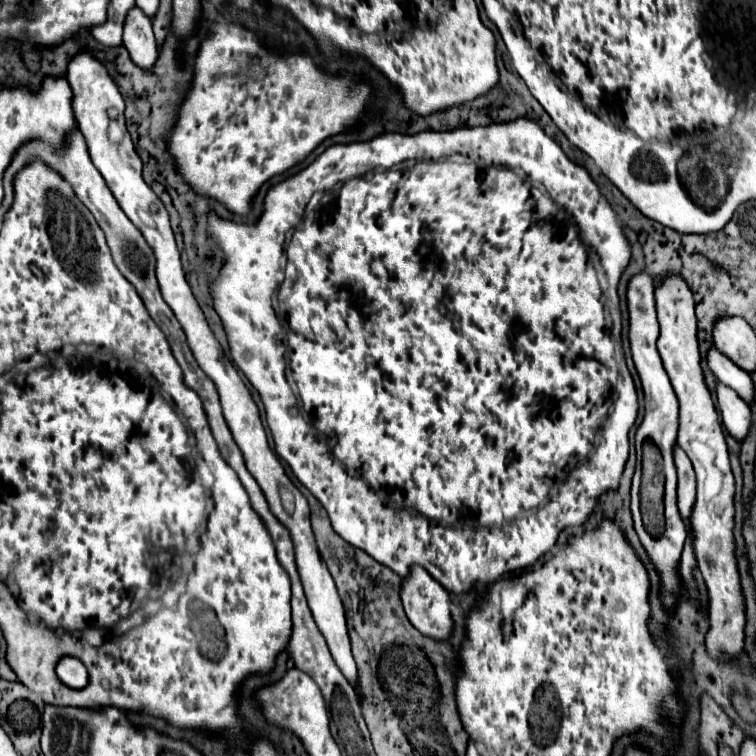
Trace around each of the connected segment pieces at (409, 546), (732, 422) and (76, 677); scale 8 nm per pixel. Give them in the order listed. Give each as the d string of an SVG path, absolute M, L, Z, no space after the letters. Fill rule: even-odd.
M518 118L518 120L512 120L512 122L502 122L502 124L490 124L490 126L478 126L478 128L454 128L454 130L448 130L448 132L420 132L420 134L414 134L414 136L404 136L404 134L382 134L382 136L378 136L378 138L374 138L374 140L372 140L372 142L354 142L354 144L338 144L338 146L330 146L330 148L328 148L328 150L326 150L326 152L324 152L324 154L320 154L320 156L318 156L318 158L316 158L316 160L314 160L314 162L312 162L312 164L310 164L310 166L306 166L306 168L304 168L304 170L300 170L300 172L298 172L298 174L296 174L296 176L290 176L290 178L286 178L286 180L284 180L284 182L280 182L280 184L276 184L276 186L272 186L272 188L270 188L270 190L268 190L268 194L266 194L266 198L264 198L264 208L266 208L266 210L264 210L264 214L262 214L262 218L260 218L260 220L258 220L258 224L256 224L256 226L248 226L248 224L236 224L236 222L226 222L226 220L220 220L220 218L218 218L218 216L216 216L216 214L212 214L212 216L210 216L210 220L208 220L208 234L210 234L210 236L212 236L212 238L214 238L214 240L216 240L216 242L218 242L218 244L220 244L220 248L222 248L222 250L224 250L224 254L226 254L226 264L224 264L224 272L220 272L220 280L216 280L216 312L218 312L218 314L220 314L220 318L222 318L222 322L224 322L224 328L226 328L226 334L228 334L228 342L230 342L230 350L232 350L232 358L234 358L234 362L236 362L236 364L238 364L238 368L240 368L240 370L242 370L242 372L244 372L244 376L246 376L246 378L248 378L248 382L250 382L250 384L252 384L252 386L254 386L254 388L256 388L256 390L258 390L258 394L260 394L260 398L262 398L262 402L264 402L264 408L266 408L266 420L268 420L268 426L270 426L270 432L272 432L272 438L274 438L274 444L276 444L276 454L278 454L278 456L280 456L280 458L284 458L284 460L286 460L286 462L288 462L288 466L290 466L290 468L292 468L292 472L294 472L294 476L296 476L296 478L298 478L298 480L300 480L300 482L302 482L302 484L304 484L304 486L306 486L306 488L308 488L308 490L310 490L310 492L312 492L312 494L314 494L314 496L316 496L316 498L318 498L318 500L320 500L320 502L322 502L322 506L324 506L324 508L326 508L326 512L328 512L328 516L330 516L330 520L332 520L332 526L334 526L334 530L336 530L336 532L338 532L338 534L340 534L340 536L342 536L342 538L344 538L344 540L346 540L346 542L350 542L350 544L354 544L354 546L356 546L356 548L362 548L362 550L364 550L364 552L368 552L368 554L370 554L370 556L372 556L372 558L374 558L374 560L378 560L378 562L380 562L380 564L384 564L384 566L388 566L388 568L392 568L392 570L394 570L394 572L396 572L396 574L398 574L398 576L402 576L402 578L404 578L404 576L406 576L406 574L408 574L408 570L410 570L410 566L414 566L414 564L416 564L416 566L422 566L422 568L424 568L424 570L428 570L428 572L430 572L430 576L434 576L434 580L438 580L438 582L440 582L440 584L442 584L442 586L444 586L444 588L446 588L446 590L448 590L448 592L454 592L454 594L462 594L462 592L466 592L466 590L470 590L470 588L472 588L472 584L474 584L474 582L490 582L490 580L496 580L496 578L500 578L500 576L502 576L502 574L504 574L504 572L512 572L512 570L518 570L518 568L526 568L526 566L530 566L530 564L534 564L534 562L536 562L536 560L538 560L538 558L540 558L540 556L542 556L542 554L544 554L544 552L546 552L546 550L550 550L550 548L552 548L552 546L554 546L554 544L556 544L556 538L558 538L558 534L560 534L560 532L562 532L562 530L564 530L564 528L566 528L566 526L578 526L578 524L582 524L582 522L584 522L584 520L586 520L586 518L588 518L588 514L590 514L590 512L592 512L592 506L594 506L594 504L596 504L596 500L598 500L598 498L600 498L600 496L602 496L602 494L604 494L604 492L606 492L606 490L616 490L616 488L618 488L618 480L620 480L620 476L622 476L622 470L624 470L624 464L626 464L626 460L628 460L628 430L630 430L630 426L632 426L632 424L634 424L634 420L636 420L636 414L638 414L638 409L639 409L639 402L638 402L638 395L637 395L637 391L636 391L636 387L635 387L635 384L634 384L634 382L632 382L632 378L630 378L630 372L628 372L628 368L626 368L626 362L624 362L624 354L622 354L622 346L620 346L620 338L618 338L618 336L620 336L620 310L618 310L618 307L619 307L619 296L618 296L618 293L617 293L617 286L618 286L618 283L619 283L619 280L620 280L620 274L622 274L622 270L624 270L624 268L626 268L626 266L628 266L628 260L630 260L630 244L628 244L628 240L626 240L626 236L624 236L624 232L622 232L622 228L620 228L620 222L618 222L618 220L616 220L616 212L614 212L614 210L612 210L612 208L610 208L610 204L608 204L608 202L606 202L606 200L604 200L604 198L602 198L602 196L600 196L600 190L598 190L598 186L596 186L596 184L594 184L594 180L592 180L592 178L590 178L590 174L588 174L588 172L586 172L586 170L584 170L584 168L582 168L582 166L576 166L576 164L574 164L574 162L570 162L570 160L568 160L568 158L566 158L566 154L564 154L564 152L562 152L562 150L560 150L560 146L558 146L558 144L556 144L556 142L554 142L554 140L552 140L552 138L548 138L548 136L546 136L546 134L544 134L544 132L542 132L542 128L540 128L540 126L538 126L538 124L536 124L536 122L532 122L532 120L528 120L528 118ZM406 160L420 160L420 162L418 162L418 164L416 164L416 166L414 166L414 168L410 168L410 170L404 170L404 168L402 168L402 170L400 170L400 168L398 168L398 166L396 166L396 164L402 164L402 162L406 162ZM508 168L520 168L520 170L522 170L522 172L526 172L526 176L528 176L528 180L522 180L522 178L520 178L520 176L516 176L516 178L514 178L514 176L508 176ZM530 182L536 182L536 184L544 184L544 190L546 190L546 192L542 192L542 190L538 190L538 188L534 188L534 186L532 186L532 184L530 184ZM338 184L344 184L344 186L342 186L342 188L340 188L340 190L338 190L338 188L336 188L336 186L338 186ZM314 192L328 192L328 194L324 194L324 198L322 198L322 204L328 204L328 206L330 206L330 212L328 212L328 214L320 214L320 218L304 218L304 212L306 212L306 204L308 204L308 202L310 202L310 198L312 198L312 194L314 194ZM294 226L296 226L296 232L294 232L294 234L292 234L292 237L291 237L291 240L290 240L290 242L292 242L292 243L288 243L288 245L287 245L287 246L288 246L288 247L287 247L287 249L286 249L286 242L284 242L284 238L286 238L286 232L288 232L288 230L290 230L290 228L294 228ZM586 247L588 247L588 248L590 248L590 249L592 249L592 250L594 250L594 252L596 252L596 254L598 254L598 258L600 258L600 264L602 264L602 270L604 270L604 274L606 274L606 278L608 278L608 284L609 284L609 288L608 288L608 290L607 290L607 292L606 292L606 295L607 295L607 296L606 296L606 300L607 300L607 304L610 304L610 306L608 306L608 312L612 312L612 320L614 320L614 330L616 330L616 334L618 334L618 336L616 336L616 360L614 360L614 342L612 342L612 334L610 334L610 330L608 330L608 328L606 328L606 320L604 320L604 296L602 296L602 290L600 290L600 286L598 286L598 280L596 280L596 272L594 272L594 268L592 268L592 266L590 266L590 264L588 264L588 252L586 252ZM285 252L286 252L286 254L287 254L287 265L286 265L286 269L285 269L285 279L284 279L284 276L282 276L282 274L280 274L280 267L281 267L281 266L280 266L280 263L281 263L281 261L282 261L282 259L283 259L283 257L284 257L284 256L285 256ZM278 288L280 288L280 289L279 289L279 291L278 291L278 295L277 295L277 297L278 297L278 301L279 301L279 304L280 304L280 307L281 307L281 308L282 308L282 310L283 310L283 311L286 311L286 312L285 312L285 319L288 319L288 322L286 322L286 330L288 330L288 334L284 334L284 328L282 328L282 324L280 324L280 320L278 320L278 316L276 316L276 312L274 312L274 308L272 308L272 296L274 296L274 294L276 294L276 290L278 290ZM286 352L288 352L288 362L294 362L294 366L292 366L292 370L294 370L294 382L296 382L296 386L298 386L298 396L300 396L300 404L298 404L298 408L300 408L300 410L298 410L298 412L302 412L302 400L304 400L304 418L302 418L302 414L292 414L292 412L296 412L296 396L294 396L294 392L292 392L292 388L290 388L290 384L288 384L288 380L286 380ZM600 430L602 430L602 440L600 440L600 442L598 442L598 446L596 446L596 448L594 448L594 442L596 442L596 436L598 436L598 432L600 432ZM522 510L530 510L530 514L528 514L528 516L522 516L522 518L520 518L520 512L522 512Z
M716 380L716 398L718 398L718 408L722 414L724 428L728 430L730 436L734 436L738 442L742 442L750 428L748 404L736 392L732 392L732 388L724 386L718 380Z
M66 656L60 660L60 664L56 666L60 680L70 686L70 688L84 688L88 684L88 674L86 674L86 666L75 657Z

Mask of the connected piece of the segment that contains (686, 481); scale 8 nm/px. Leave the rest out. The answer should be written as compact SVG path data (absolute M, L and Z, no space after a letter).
M674 446L674 464L678 472L678 508L688 524L688 512L692 512L692 500L696 500L696 476L688 456L680 446Z

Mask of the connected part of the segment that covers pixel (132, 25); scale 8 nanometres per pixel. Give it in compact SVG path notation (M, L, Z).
M138 6L130 8L124 22L124 46L128 48L132 60L140 68L152 68L158 58L156 38L152 30L152 18L148 18Z

